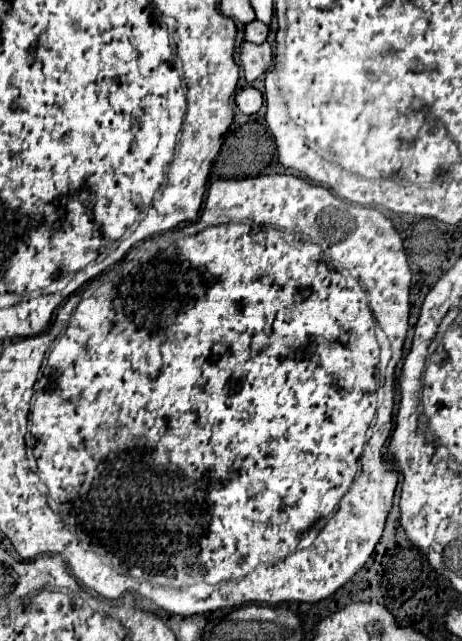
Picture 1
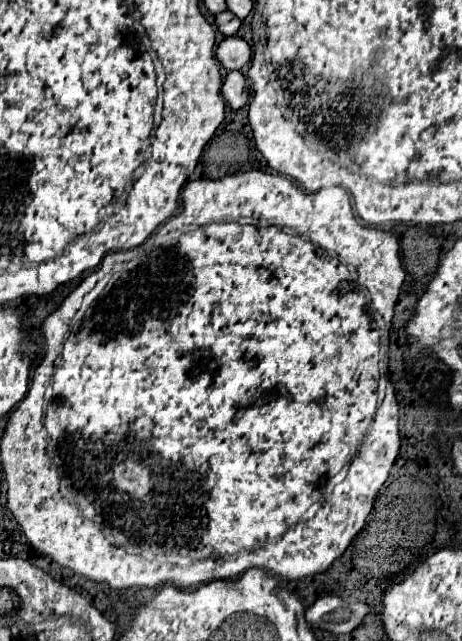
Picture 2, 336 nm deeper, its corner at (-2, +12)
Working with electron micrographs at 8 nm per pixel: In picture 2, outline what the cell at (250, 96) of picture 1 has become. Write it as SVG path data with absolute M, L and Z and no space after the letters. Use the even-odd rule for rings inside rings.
M229 72L225 78L225 84L221 88L225 102L233 108L239 110L249 102L249 86L247 78L241 72Z

